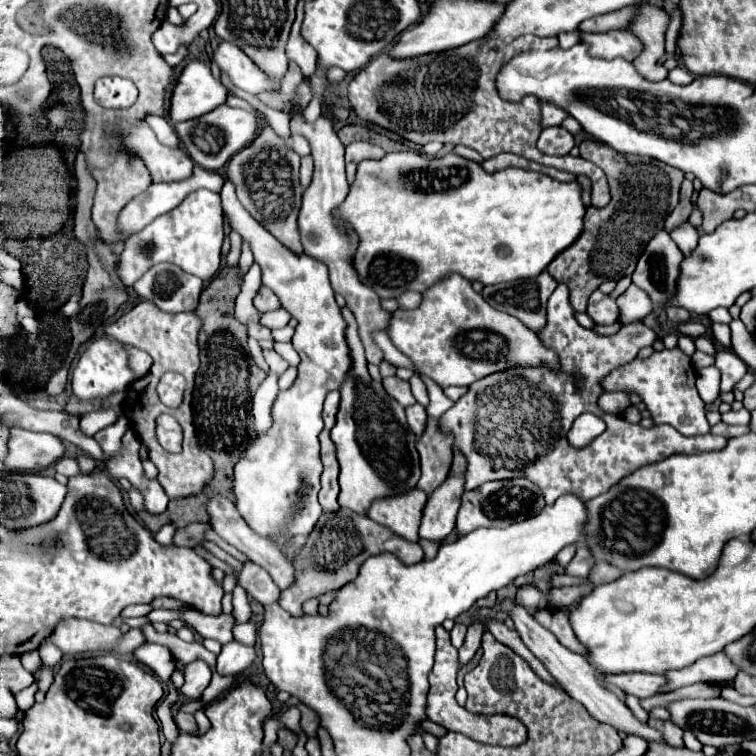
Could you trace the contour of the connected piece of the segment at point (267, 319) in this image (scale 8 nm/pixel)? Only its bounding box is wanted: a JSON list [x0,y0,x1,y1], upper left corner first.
[259,307,291,329]

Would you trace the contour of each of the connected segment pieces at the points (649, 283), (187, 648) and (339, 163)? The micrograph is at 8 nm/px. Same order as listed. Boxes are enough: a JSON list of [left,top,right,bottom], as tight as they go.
[[633,229,683,305],[141,625,215,669],[291,107,391,365]]

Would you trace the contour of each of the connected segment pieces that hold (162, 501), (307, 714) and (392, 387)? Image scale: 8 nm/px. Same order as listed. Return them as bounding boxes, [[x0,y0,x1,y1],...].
[[139,479,169,513],[297,703,319,737],[383,375,415,407]]

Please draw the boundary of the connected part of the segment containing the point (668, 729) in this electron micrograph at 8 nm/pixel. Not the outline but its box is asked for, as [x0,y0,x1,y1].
[649,719,683,747]

